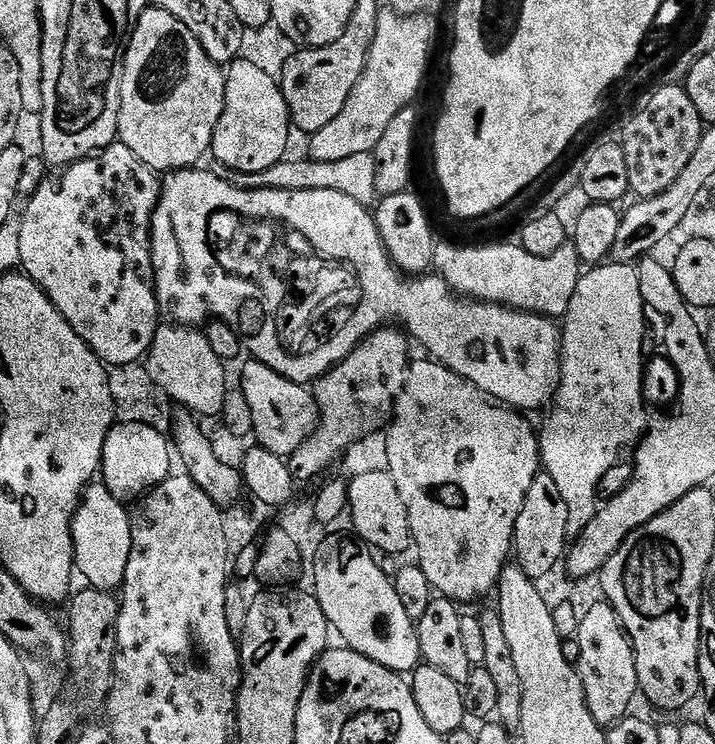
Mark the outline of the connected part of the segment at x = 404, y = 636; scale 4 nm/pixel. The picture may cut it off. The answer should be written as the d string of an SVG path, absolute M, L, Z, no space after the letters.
M328 536L316 552L316 588L314 595L322 606L322 614L328 620L331 631L341 636L343 643L353 652L362 654L397 674L411 674L421 663L421 651L417 621L406 614L401 599L393 584L393 577L388 577L380 569L377 557L359 539L348 536Z

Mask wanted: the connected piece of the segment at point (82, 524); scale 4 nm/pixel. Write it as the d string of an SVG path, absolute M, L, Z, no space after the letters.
M93 482L84 489L82 499L77 503L70 521L74 568L84 575L83 583L89 588L115 593L124 587L126 562L130 562L132 545L132 521L129 509L103 482Z

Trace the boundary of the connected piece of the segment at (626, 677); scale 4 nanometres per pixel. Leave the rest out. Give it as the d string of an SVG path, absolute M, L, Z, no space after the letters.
M599 602L588 613L580 616L578 633L582 658L578 671L584 701L602 726L611 726L629 715L632 699L637 699L640 683L636 669L636 648L611 604Z

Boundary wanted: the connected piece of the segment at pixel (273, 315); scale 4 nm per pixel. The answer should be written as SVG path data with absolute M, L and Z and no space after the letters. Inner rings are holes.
M203 167L182 168L178 172L165 175L160 190L160 201L152 219L152 265L156 271L156 297L160 311L169 321L181 326L204 326L215 317L238 333L251 355L260 363L270 366L287 380L305 386L315 385L316 381L341 364L371 332L391 325L393 321L413 341L425 348L431 359L444 364L452 372L466 378L473 386L491 398L495 403L521 413L529 414L535 408L543 409L551 405L556 389L560 386L562 375L562 332L555 319L537 316L534 312L518 312L503 304L485 304L479 300L467 299L452 291L452 288L439 274L420 274L415 278L405 278L400 269L388 257L386 246L378 234L376 217L367 207L338 190L282 190L282 189L238 189L223 181L215 171L203 172ZM276 288L276 300L268 292Z

